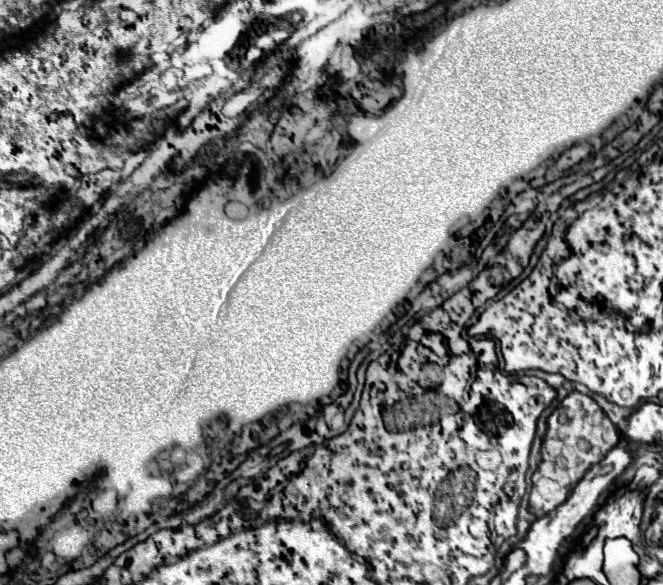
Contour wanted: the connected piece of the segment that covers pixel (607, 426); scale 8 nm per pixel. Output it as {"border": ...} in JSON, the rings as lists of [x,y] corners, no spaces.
{"border":[[[578,392],[568,394],[548,418],[548,432],[542,442],[544,460],[532,476],[530,510],[540,518],[560,506],[570,496],[572,488],[588,472],[588,468],[598,464],[618,444],[618,440],[618,428],[608,420],[608,416],[598,408],[594,400]]]}

